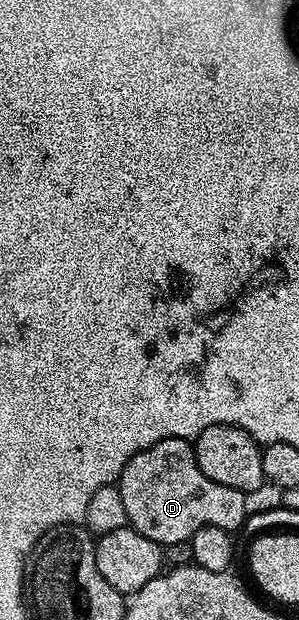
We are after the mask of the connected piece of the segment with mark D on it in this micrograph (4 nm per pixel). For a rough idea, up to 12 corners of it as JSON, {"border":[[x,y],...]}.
{"border":[[166,438],[130,458],[128,524],[161,546],[202,526],[235,533],[245,493],[206,478],[195,447]]}

